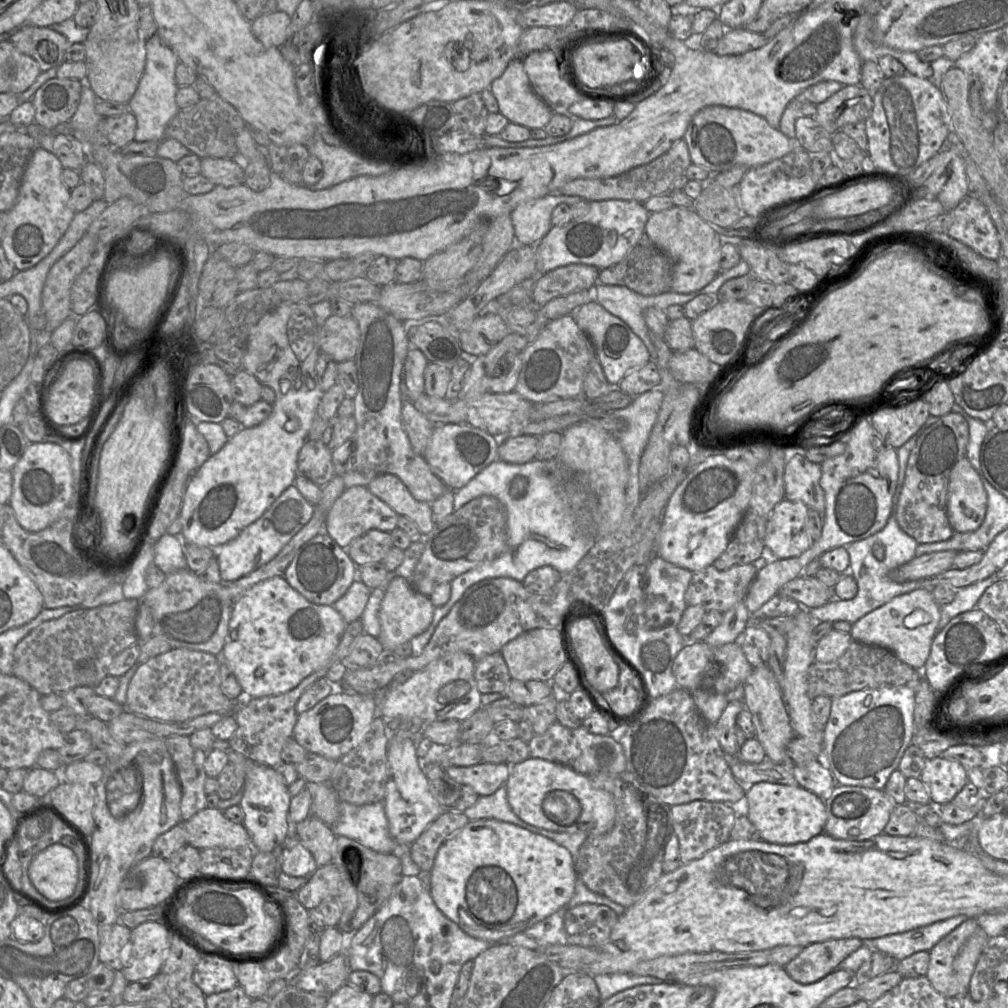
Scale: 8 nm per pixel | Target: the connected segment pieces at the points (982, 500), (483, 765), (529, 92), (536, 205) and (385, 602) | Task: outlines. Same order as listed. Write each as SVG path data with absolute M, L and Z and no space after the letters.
M967 457L952 468L947 494L947 517L955 532L972 532L982 524L987 510L984 486Z
M481 762L474 766L451 766L445 769L456 782L471 787L479 796L489 796L505 785L511 765Z
M522 58L512 60L489 89L495 96L499 112L509 122L529 129L544 128L553 111L532 89Z
M551 193L539 198L520 203L511 213L514 228L515 245L535 246L551 229L551 215L554 208L561 203L571 206L581 201L579 196L568 196L559 193Z
M400 576L393 578L386 587L379 612L380 635L378 640L385 652L392 653L397 646L423 633L433 619L434 609L429 597L417 592L410 581Z

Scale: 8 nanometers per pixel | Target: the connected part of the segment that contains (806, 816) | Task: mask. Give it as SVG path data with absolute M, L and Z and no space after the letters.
M769 782L742 785L746 795L738 806L739 812L745 812L749 820L766 842L791 845L807 842L824 832L827 821L825 801L801 786L789 786Z

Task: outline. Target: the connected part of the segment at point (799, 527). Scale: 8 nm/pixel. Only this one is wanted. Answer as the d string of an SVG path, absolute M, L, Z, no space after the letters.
M787 499L778 503L769 518L766 520L765 548L777 559L798 557L812 545L808 535L808 510L801 502L792 502Z

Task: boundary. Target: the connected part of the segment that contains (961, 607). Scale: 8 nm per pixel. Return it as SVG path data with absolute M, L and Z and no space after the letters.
M993 575L971 585L955 589L956 595L954 600L949 604L939 605L940 620L938 631L943 629L957 615L976 608L982 594L996 580L996 576Z

